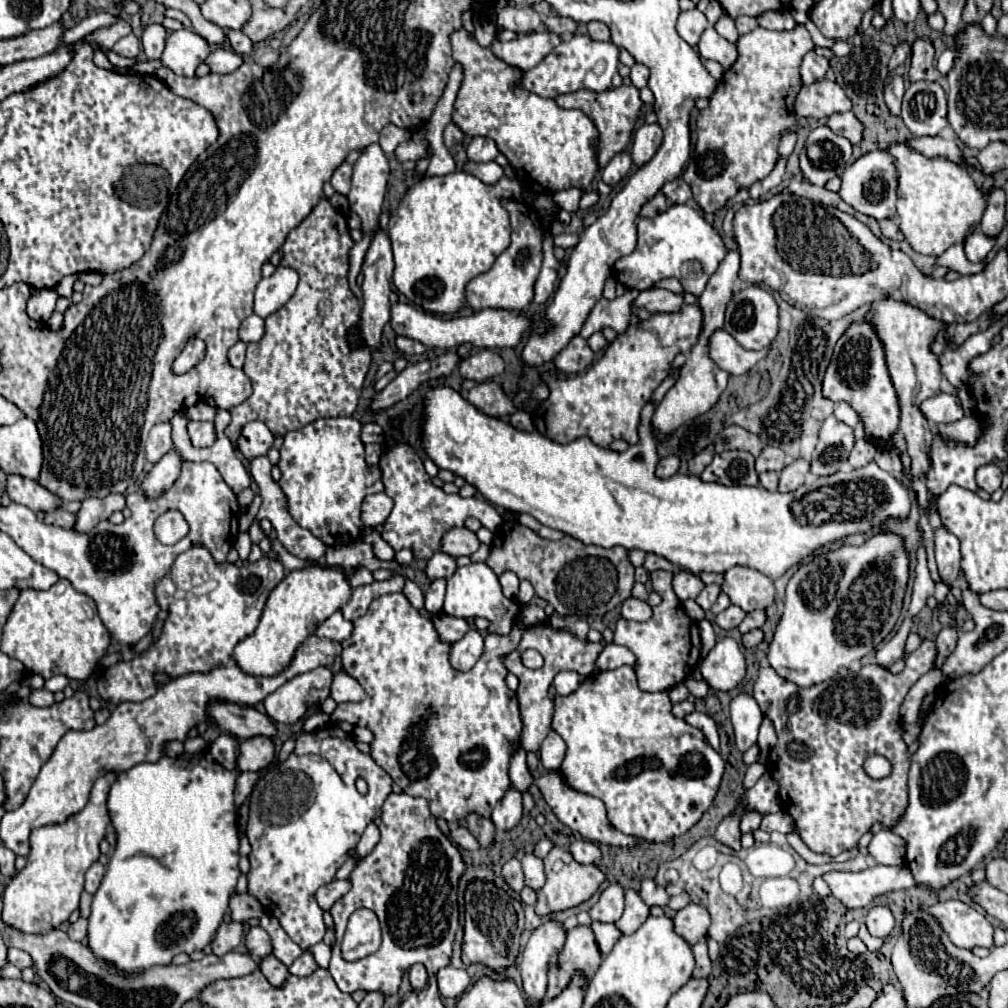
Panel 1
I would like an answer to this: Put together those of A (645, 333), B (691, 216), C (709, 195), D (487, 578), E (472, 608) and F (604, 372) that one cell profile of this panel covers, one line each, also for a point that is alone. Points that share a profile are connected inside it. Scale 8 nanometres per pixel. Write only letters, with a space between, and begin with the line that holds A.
A F
B
C
D E

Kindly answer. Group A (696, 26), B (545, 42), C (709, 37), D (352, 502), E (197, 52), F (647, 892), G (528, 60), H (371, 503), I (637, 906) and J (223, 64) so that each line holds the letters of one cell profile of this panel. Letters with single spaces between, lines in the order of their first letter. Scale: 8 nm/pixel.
A
B G
C
D
E
F
H
I
J

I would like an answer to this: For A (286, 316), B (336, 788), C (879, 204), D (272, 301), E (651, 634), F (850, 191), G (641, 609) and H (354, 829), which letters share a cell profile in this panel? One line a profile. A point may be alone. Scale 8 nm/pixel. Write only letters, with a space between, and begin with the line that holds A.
A
B H
C F
D
E
G

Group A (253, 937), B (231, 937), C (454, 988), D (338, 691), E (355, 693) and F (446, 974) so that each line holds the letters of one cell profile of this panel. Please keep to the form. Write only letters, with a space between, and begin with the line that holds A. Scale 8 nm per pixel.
A
B
C F
D E

